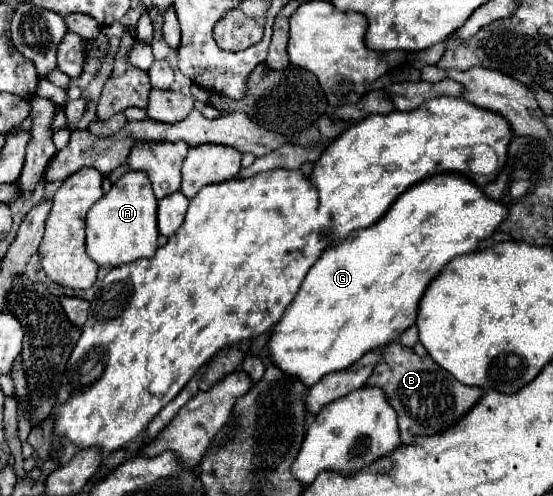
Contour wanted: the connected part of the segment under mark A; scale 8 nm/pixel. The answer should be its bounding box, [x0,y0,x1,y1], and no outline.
[87,170,157,266]

